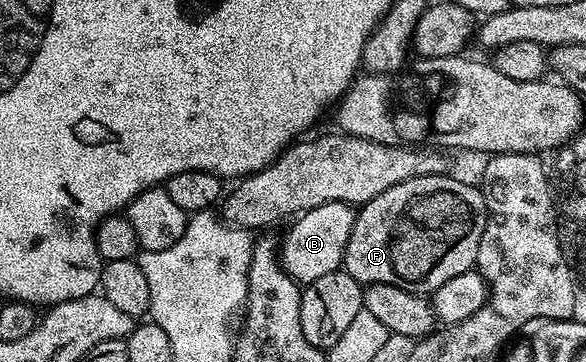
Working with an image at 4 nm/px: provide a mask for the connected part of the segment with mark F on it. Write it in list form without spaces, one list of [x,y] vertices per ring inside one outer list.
[[[452,174],[419,176],[398,182],[398,186],[382,190],[378,198],[366,202],[357,211],[354,230],[350,230],[350,242],[346,242],[343,271],[351,274],[362,286],[389,284],[421,294],[437,292],[442,282],[450,282],[450,278],[458,278],[458,274],[476,268],[476,255],[487,221],[484,192],[471,188],[464,180],[455,180]]]

